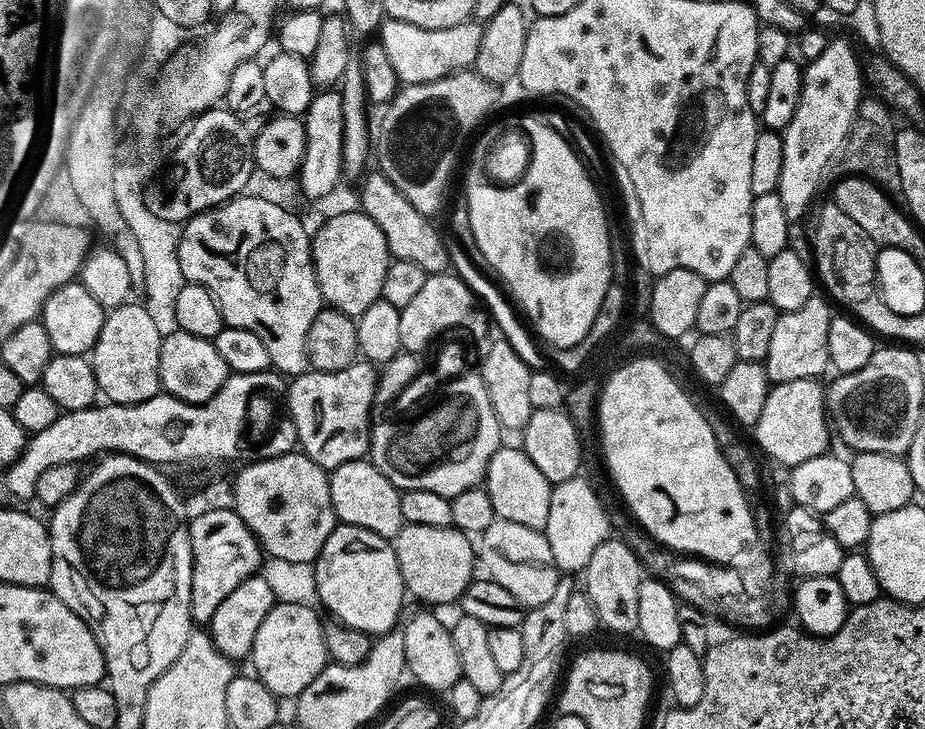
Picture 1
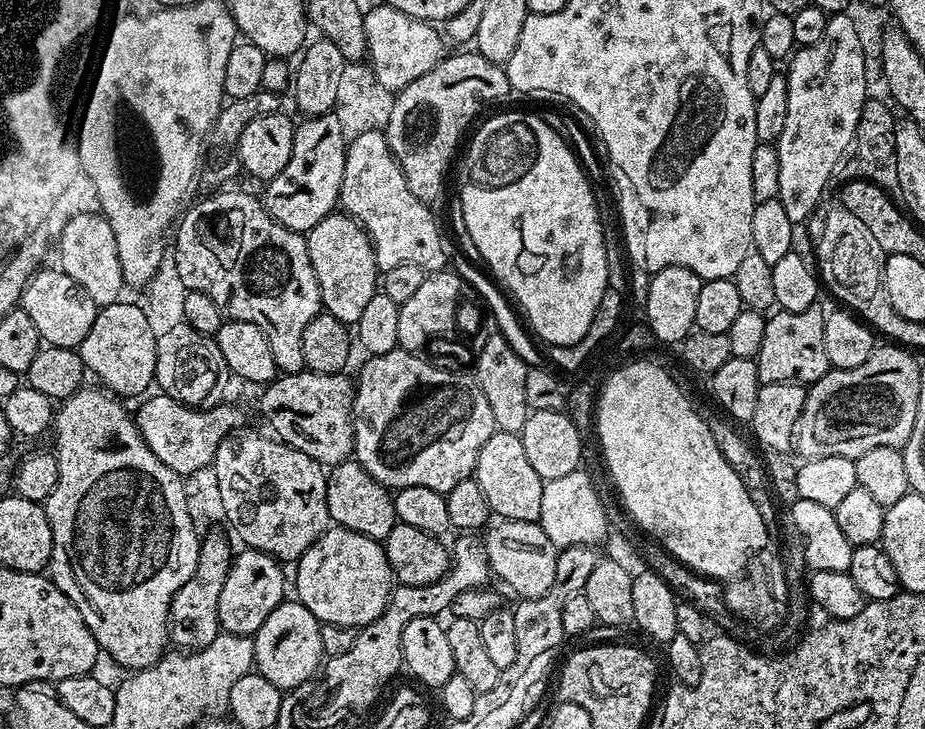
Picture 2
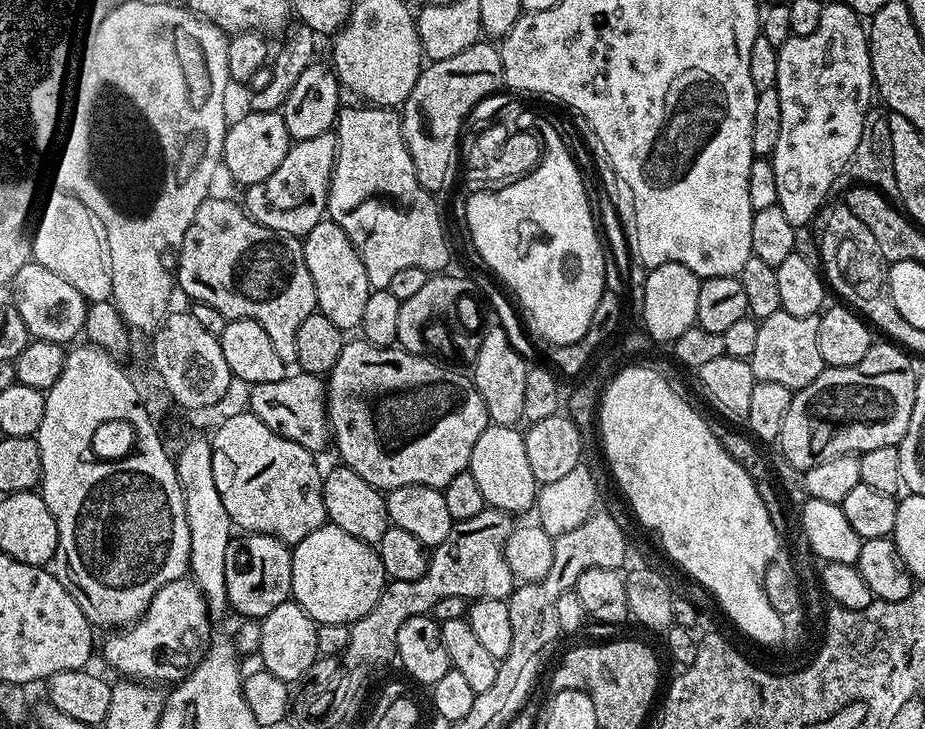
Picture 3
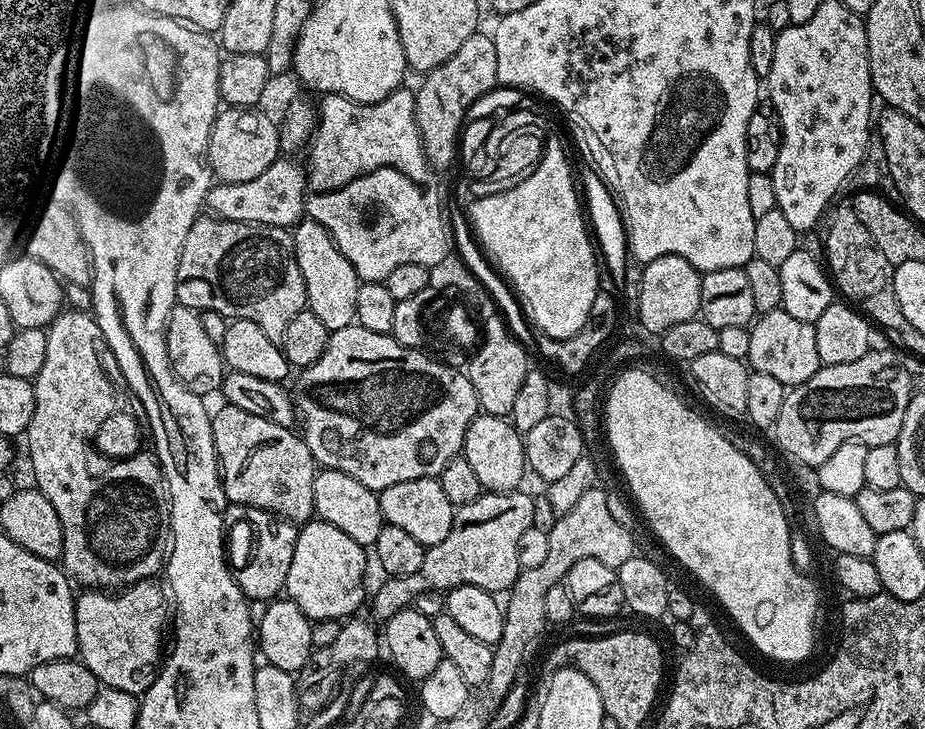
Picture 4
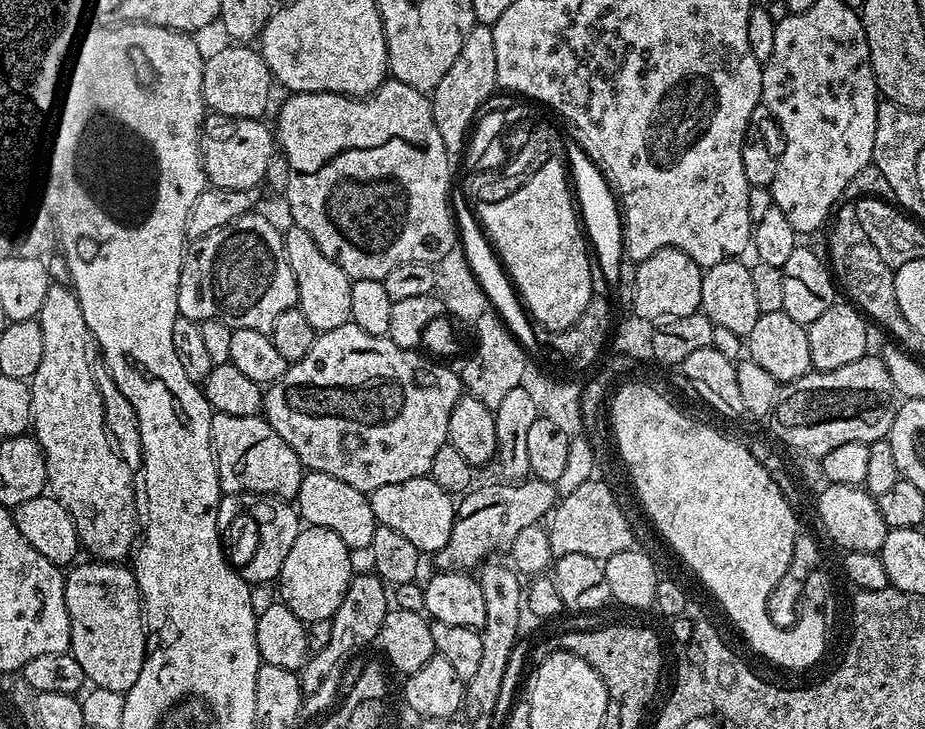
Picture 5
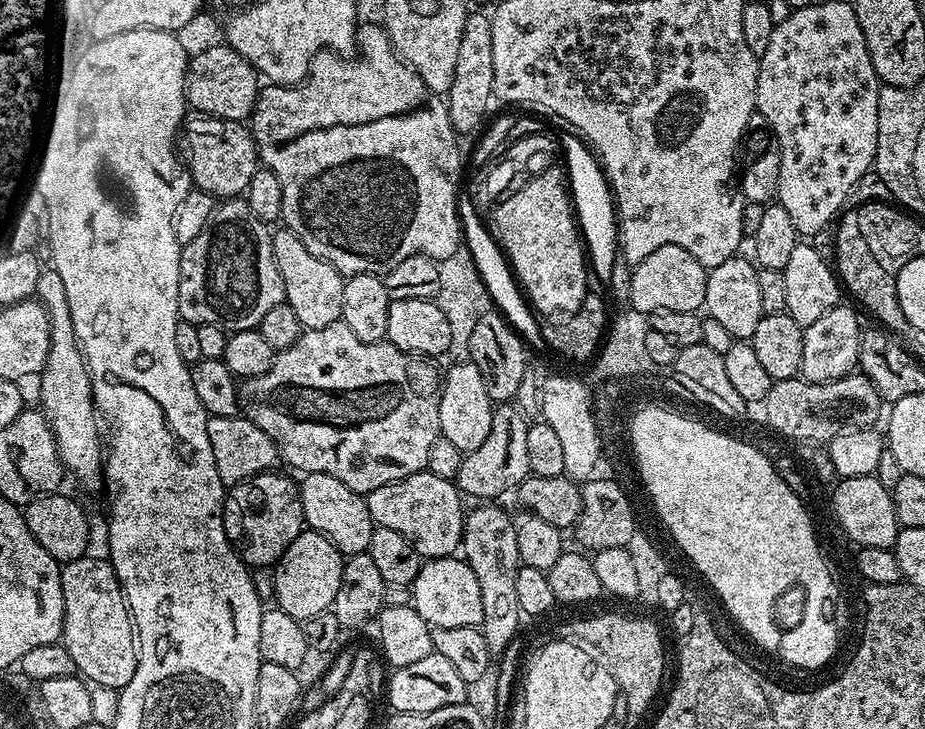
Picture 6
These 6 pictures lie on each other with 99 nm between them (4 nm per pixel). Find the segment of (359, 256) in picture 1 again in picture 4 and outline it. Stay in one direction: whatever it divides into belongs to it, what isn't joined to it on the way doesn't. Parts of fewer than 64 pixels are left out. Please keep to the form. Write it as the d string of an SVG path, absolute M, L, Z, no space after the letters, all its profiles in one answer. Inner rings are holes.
M301 219L292 232L292 245L298 262L298 270L302 270L302 282L306 286L307 311L314 313L326 326L329 333L342 330L356 323L356 307L358 306L358 290L362 283L360 275L350 266L346 254L338 250L334 238L324 226L316 220Z

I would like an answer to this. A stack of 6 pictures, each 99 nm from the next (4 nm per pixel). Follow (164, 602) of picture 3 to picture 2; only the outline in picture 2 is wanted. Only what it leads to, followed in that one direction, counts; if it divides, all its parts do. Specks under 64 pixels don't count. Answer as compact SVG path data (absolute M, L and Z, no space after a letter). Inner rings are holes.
M220 532L203 533L200 541L200 557L194 574L190 574L190 582L182 586L172 599L170 617L170 640L177 649L199 650L210 646L216 624L218 610L218 594L222 594L222 582L226 582L226 574L232 565L234 548Z

